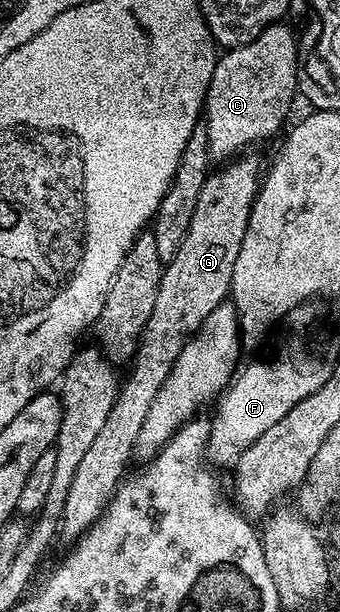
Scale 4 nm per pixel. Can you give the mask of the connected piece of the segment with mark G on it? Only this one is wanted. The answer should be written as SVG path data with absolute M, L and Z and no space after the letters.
M239 156L228 161L219 171L208 173L203 182L201 196L197 200L197 208L193 208L193 218L189 220L189 228L185 232L185 238L181 240L181 246L166 263L163 277L159 279L157 288L157 300L153 300L153 312L145 324L143 333L139 335L130 363L131 375L122 379L118 387L113 408L109 408L109 416L105 416L105 425L101 432L93 440L93 445L85 451L85 457L81 464L77 464L77 473L73 476L73 484L69 484L69 496L65 496L65 508L61 519L61 538L67 544L74 543L89 527L103 514L108 503L114 497L115 491L121 484L123 468L127 460L134 453L135 440L141 430L141 424L145 422L145 415L149 412L149 404L153 402L153 396L163 387L165 380L188 338L223 302L228 301L233 280L233 264L237 264L237 252L241 252L241 240L245 240L245 232L249 224L251 206L255 203L255 196L259 192L261 178L259 174L259 162L255 158Z

